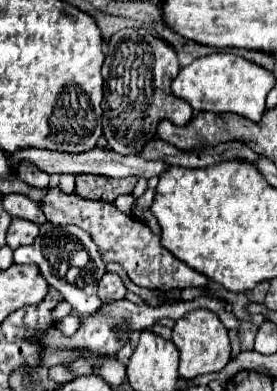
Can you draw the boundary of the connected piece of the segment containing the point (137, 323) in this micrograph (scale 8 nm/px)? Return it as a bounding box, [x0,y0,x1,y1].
[55,297,239,355]

